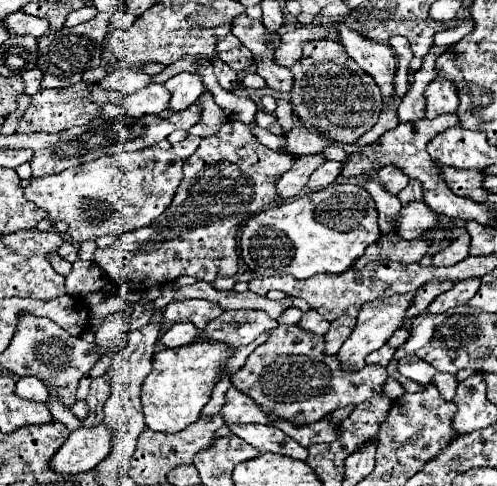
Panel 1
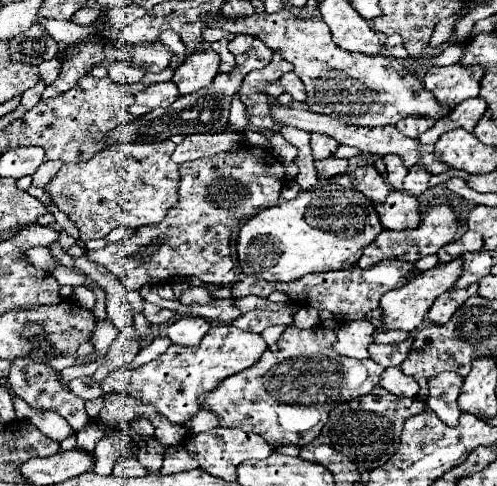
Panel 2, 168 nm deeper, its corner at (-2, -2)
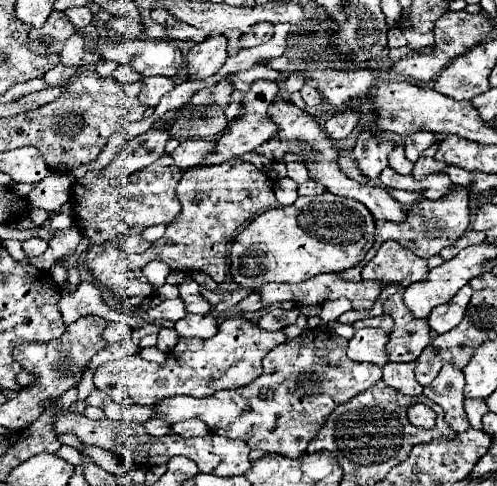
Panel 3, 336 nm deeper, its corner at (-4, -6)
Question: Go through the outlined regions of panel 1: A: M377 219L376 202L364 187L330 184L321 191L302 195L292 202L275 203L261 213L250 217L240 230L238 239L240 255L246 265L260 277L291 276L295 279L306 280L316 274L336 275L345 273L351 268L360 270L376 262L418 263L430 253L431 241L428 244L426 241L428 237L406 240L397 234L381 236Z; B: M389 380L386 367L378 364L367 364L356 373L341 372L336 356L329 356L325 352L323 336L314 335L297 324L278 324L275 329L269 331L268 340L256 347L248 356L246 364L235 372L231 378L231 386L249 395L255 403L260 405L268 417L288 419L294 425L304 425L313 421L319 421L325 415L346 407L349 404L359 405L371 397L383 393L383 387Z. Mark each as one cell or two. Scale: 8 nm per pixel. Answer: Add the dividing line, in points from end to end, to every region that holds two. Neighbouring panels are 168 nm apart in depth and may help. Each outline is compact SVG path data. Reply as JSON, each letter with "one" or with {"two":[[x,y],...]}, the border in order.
{"A":{"two":[[381,236],[353,263],[353,267]]},"B":"one"}

